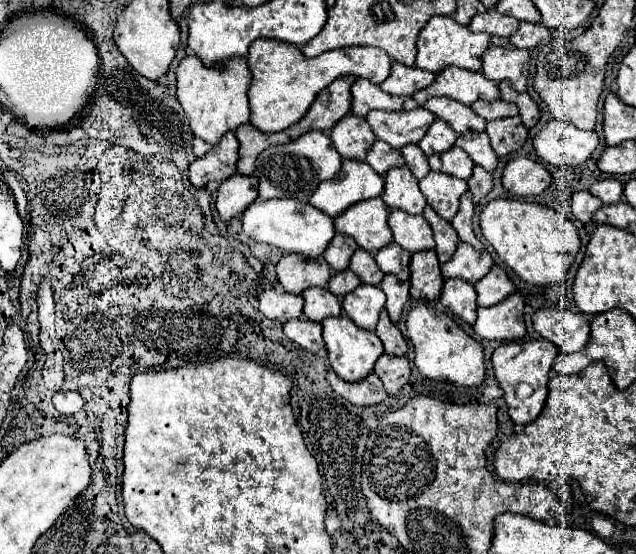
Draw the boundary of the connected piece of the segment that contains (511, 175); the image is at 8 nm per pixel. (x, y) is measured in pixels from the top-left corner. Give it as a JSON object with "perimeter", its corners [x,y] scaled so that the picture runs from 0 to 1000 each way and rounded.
{"perimeter":[[[808,283],[799,291],[789,334],[811,356],[840,356],[865,334],[865,312],[830,283]]]}

